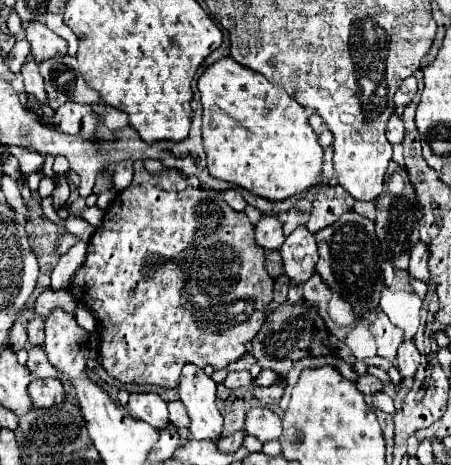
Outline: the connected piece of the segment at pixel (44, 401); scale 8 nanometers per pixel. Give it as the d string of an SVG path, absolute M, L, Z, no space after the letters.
M33 379L29 397L35 409L49 409L65 399L65 389L59 379Z

